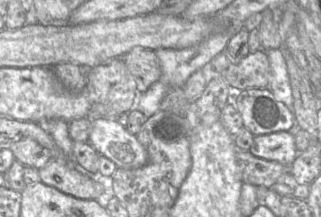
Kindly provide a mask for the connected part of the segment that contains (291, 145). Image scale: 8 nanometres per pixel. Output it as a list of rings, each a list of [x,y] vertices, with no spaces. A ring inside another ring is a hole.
[[[289,131],[254,136],[249,151],[256,157],[291,166],[297,154],[295,138]]]

